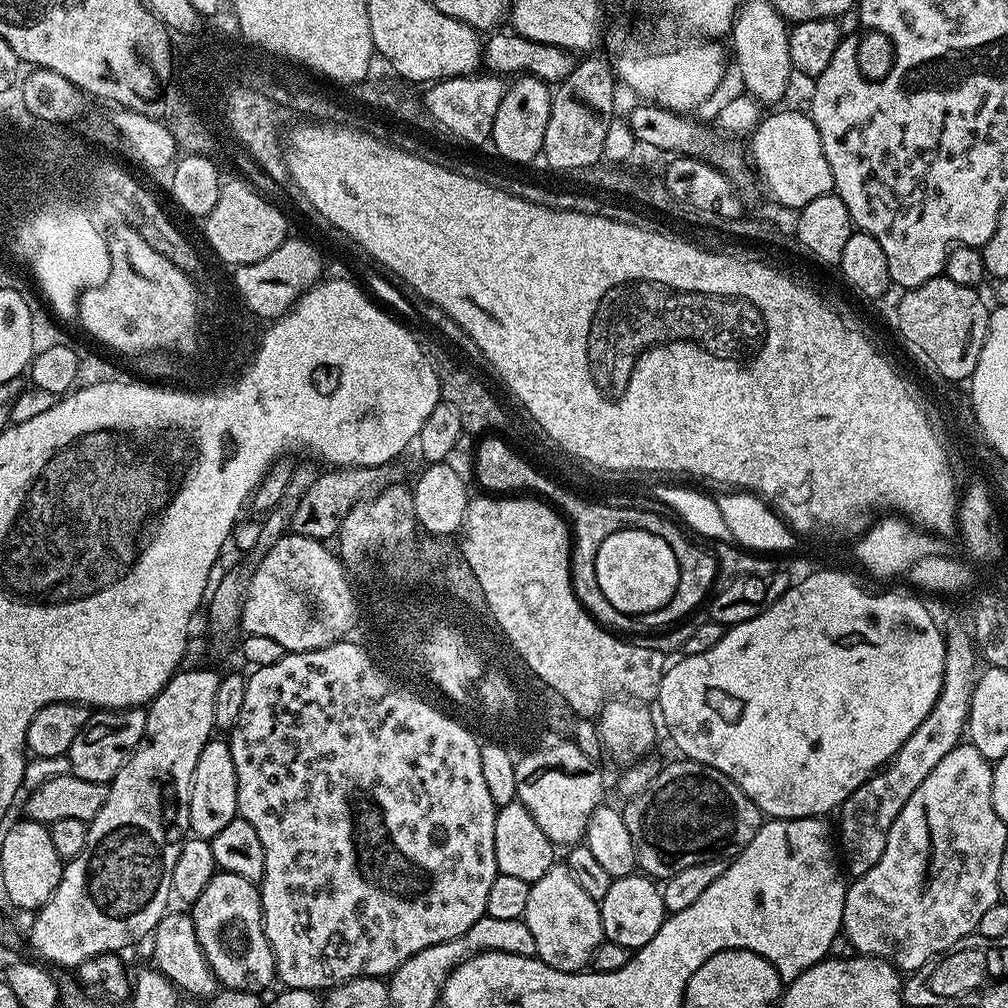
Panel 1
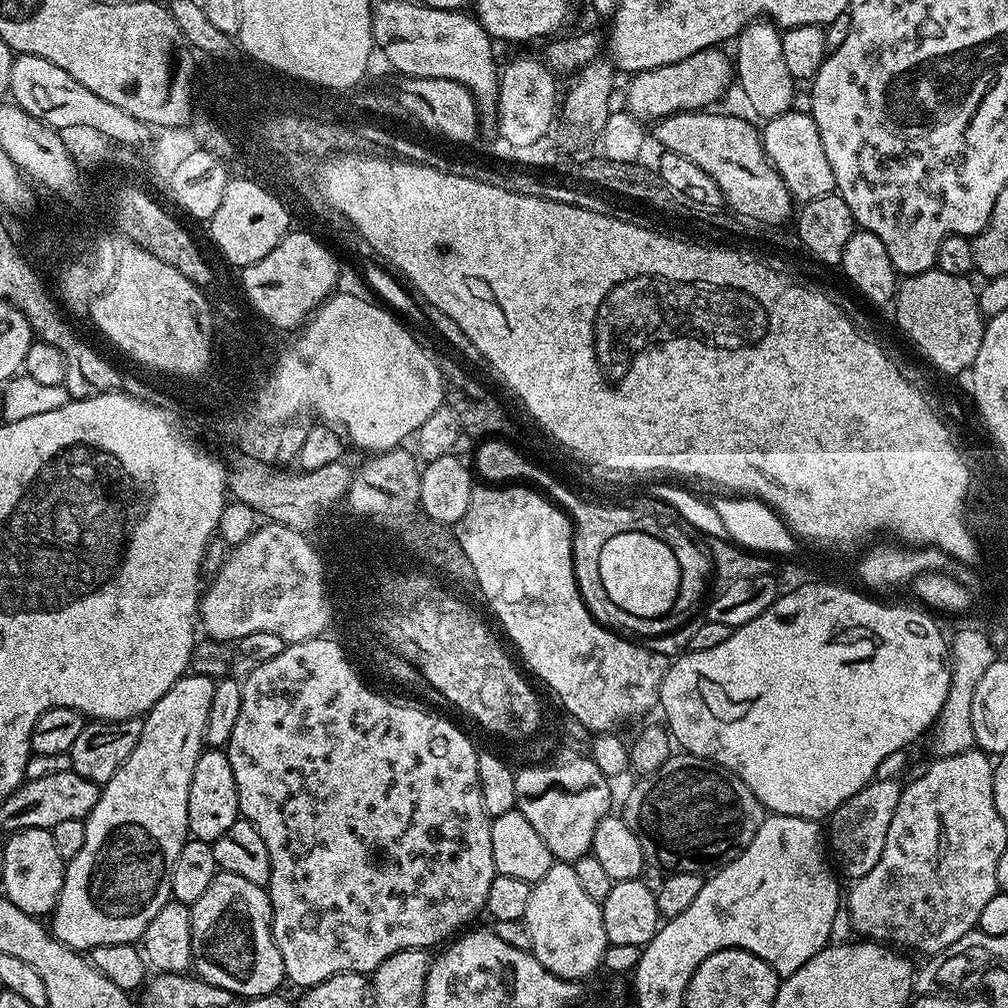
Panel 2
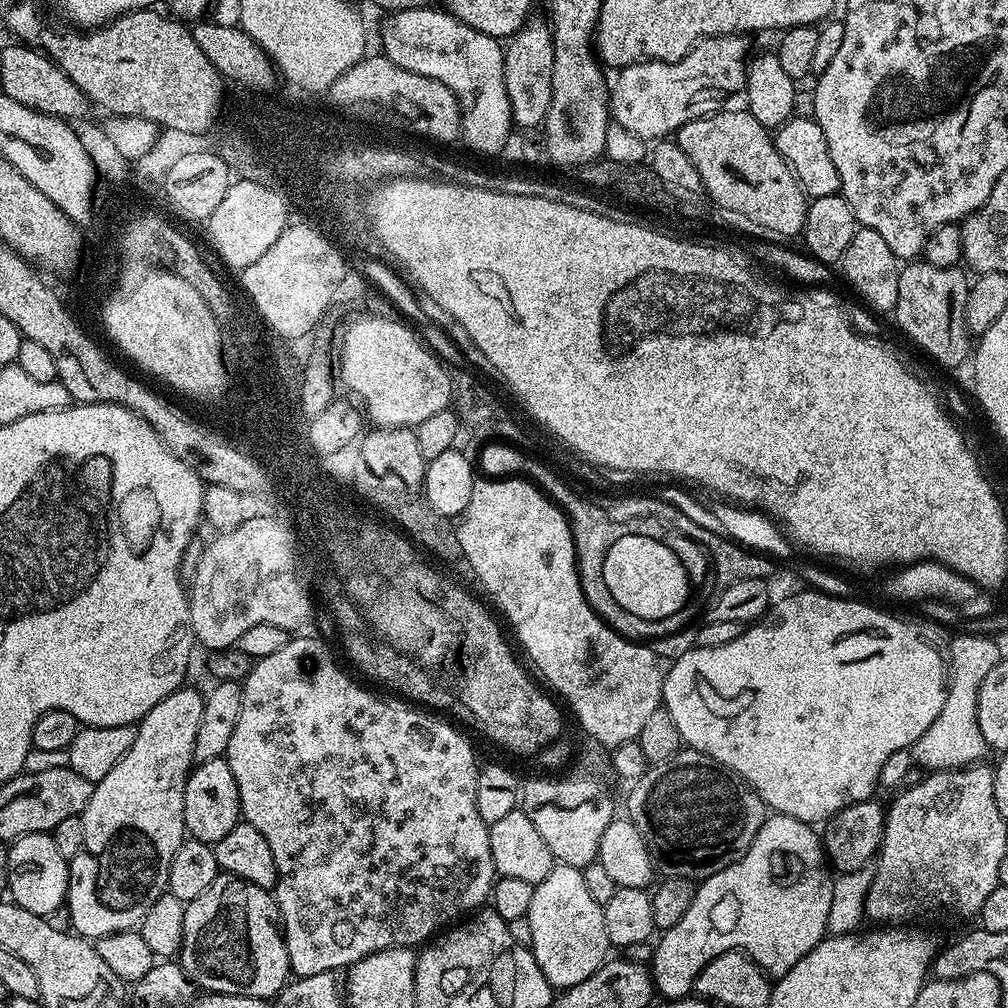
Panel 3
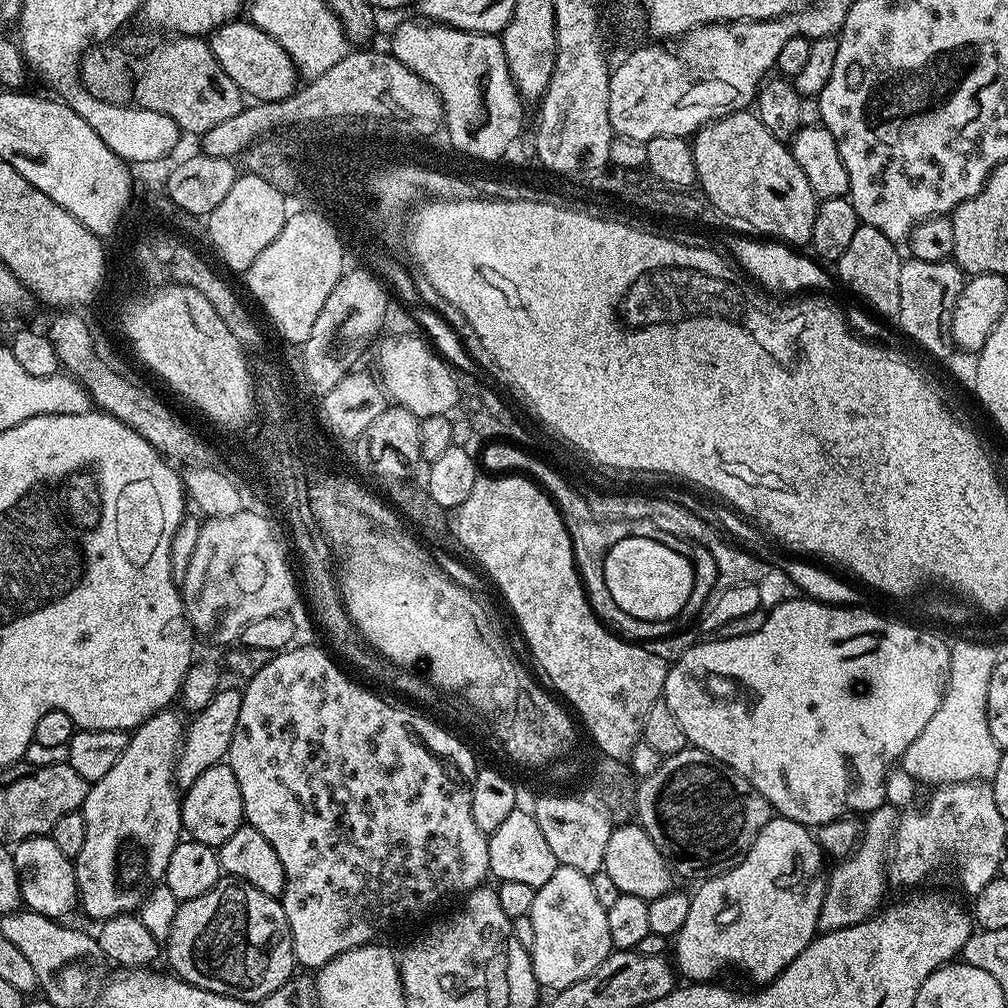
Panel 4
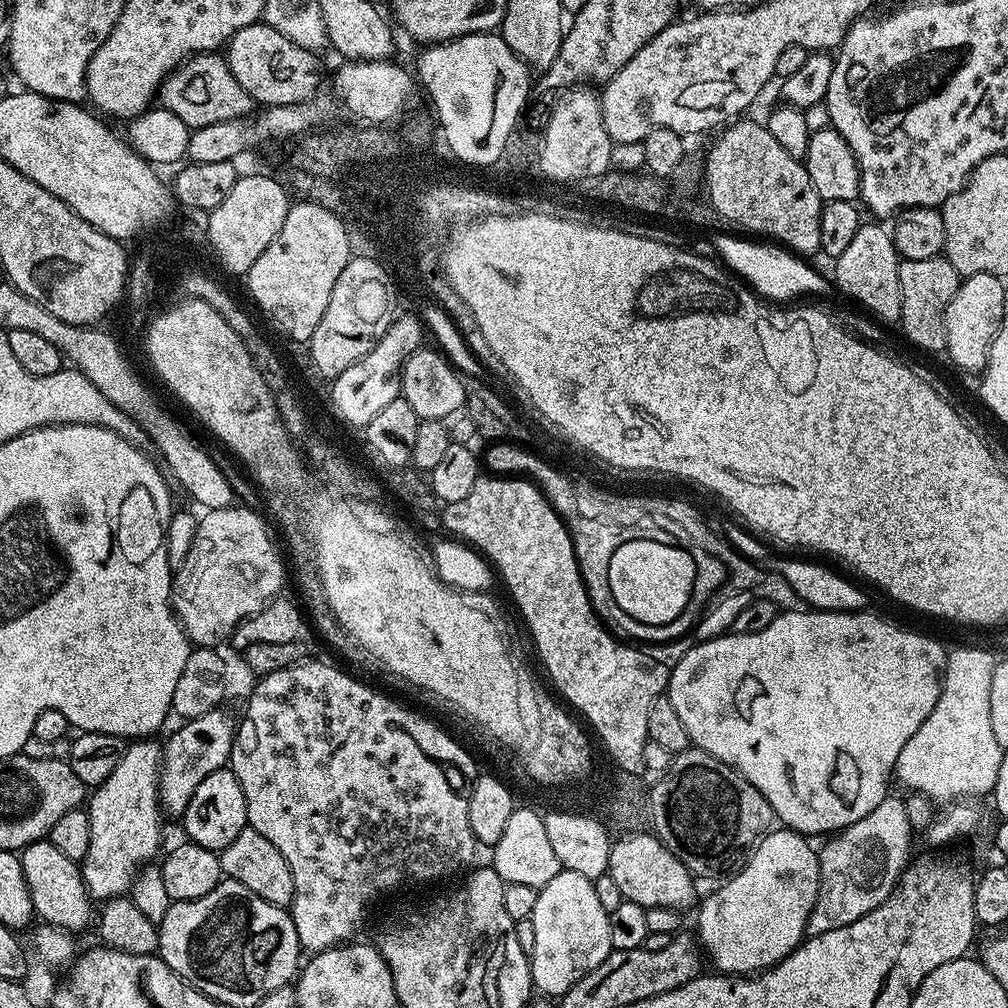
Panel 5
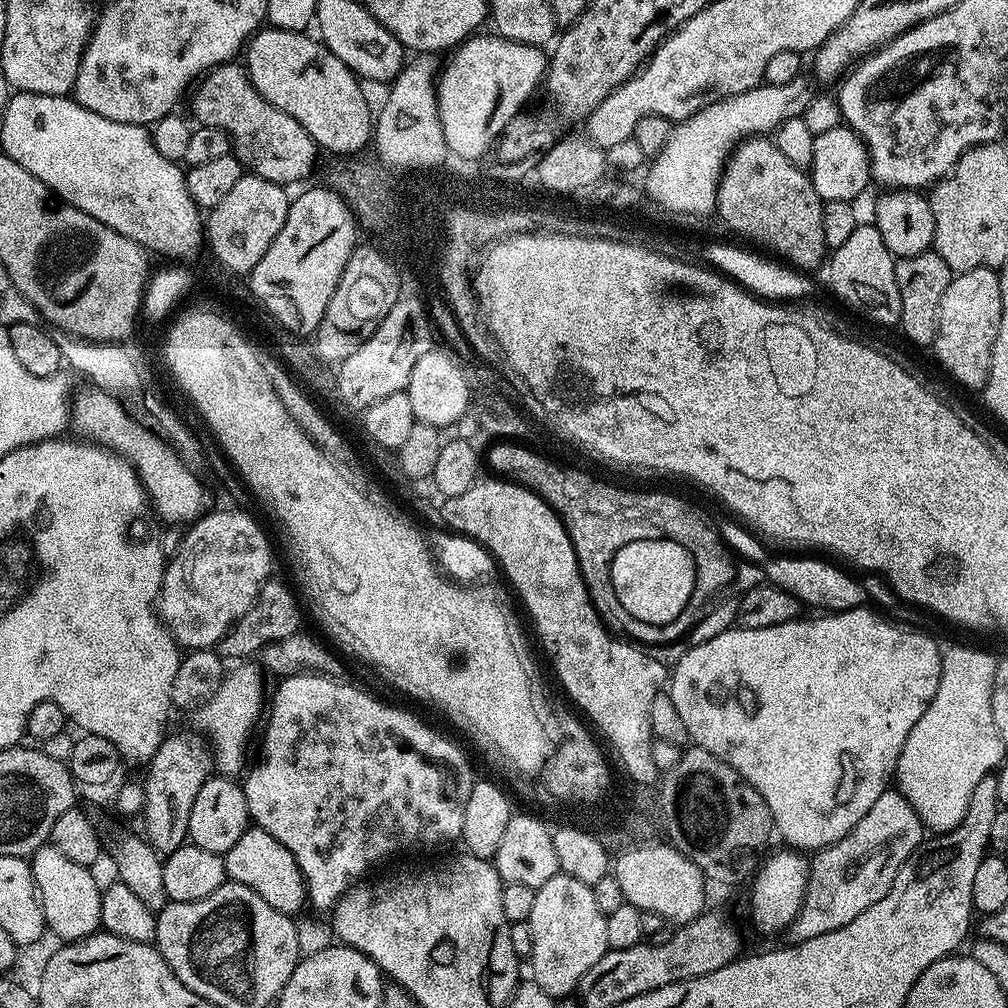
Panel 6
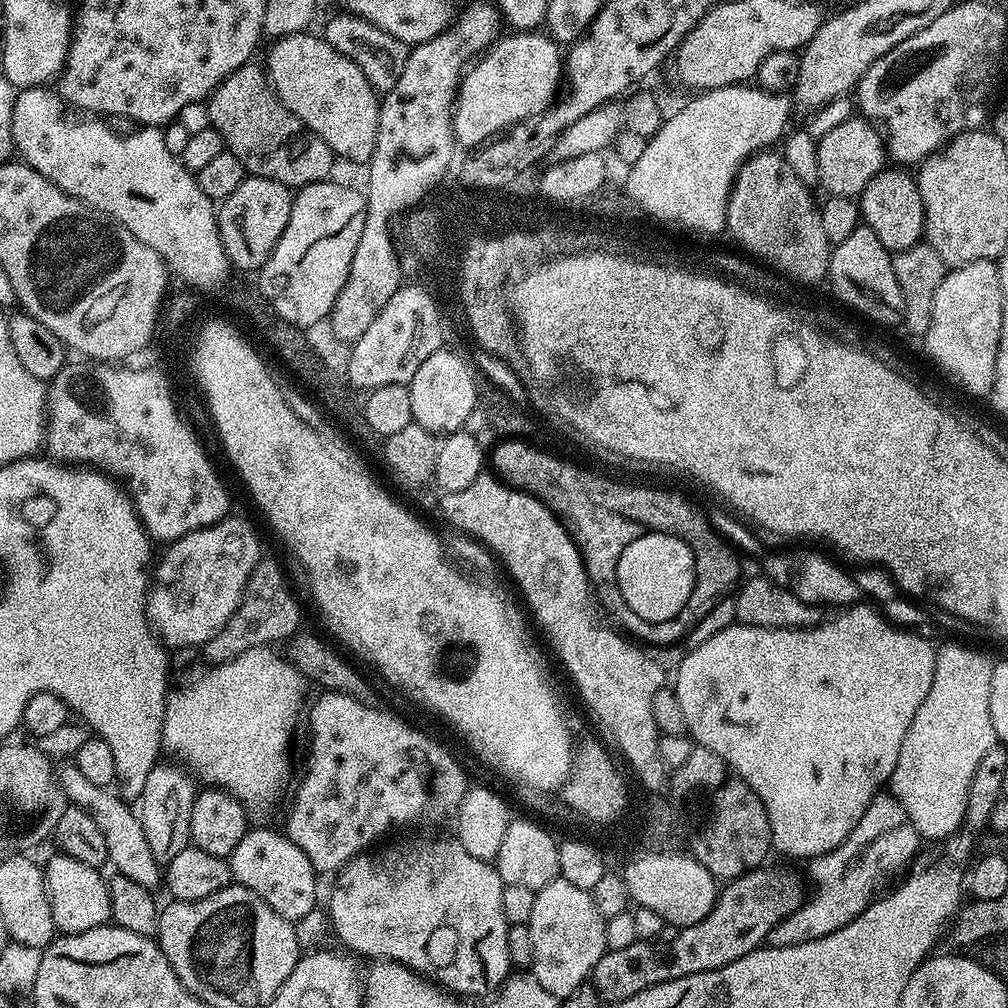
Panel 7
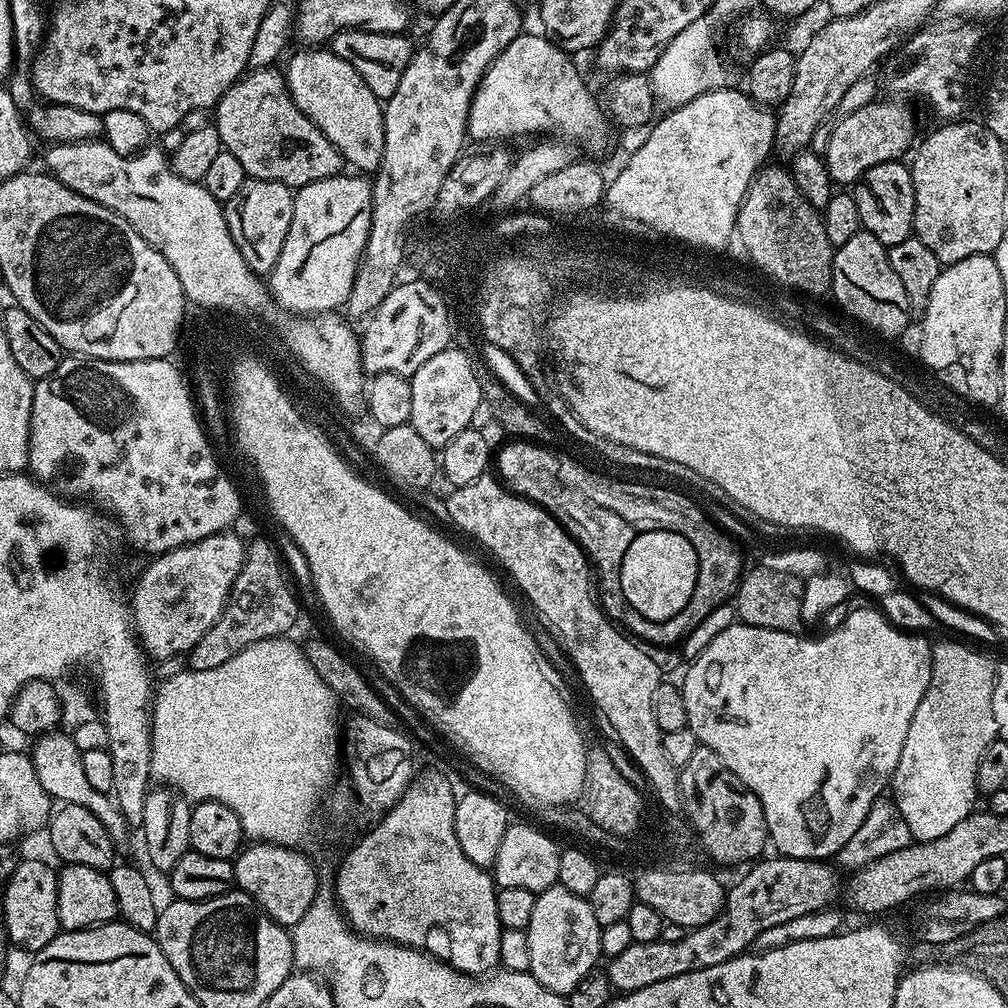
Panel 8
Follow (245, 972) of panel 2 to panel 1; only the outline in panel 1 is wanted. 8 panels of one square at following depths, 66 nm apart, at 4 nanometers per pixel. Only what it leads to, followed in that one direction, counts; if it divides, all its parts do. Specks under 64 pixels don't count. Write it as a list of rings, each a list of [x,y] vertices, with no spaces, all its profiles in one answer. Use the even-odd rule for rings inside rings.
[[[217,871],[210,878],[210,886],[202,890],[200,897],[190,904],[190,915],[194,922],[194,930],[198,930],[198,942],[202,946],[202,954],[206,954],[206,962],[210,962],[210,970],[214,970],[217,981],[225,989],[263,993],[277,979],[276,959],[272,953],[270,942],[266,938],[264,919],[262,918],[262,902],[260,889],[253,881],[238,878],[238,874]]]

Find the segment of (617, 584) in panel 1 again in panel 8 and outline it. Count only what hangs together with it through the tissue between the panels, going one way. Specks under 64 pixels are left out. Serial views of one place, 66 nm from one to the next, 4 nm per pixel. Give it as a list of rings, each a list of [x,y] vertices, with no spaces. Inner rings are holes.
[[[654,529],[636,534],[621,562],[621,588],[630,606],[640,608],[644,616],[672,616],[676,608],[690,602],[698,579],[698,555],[693,546],[680,533],[666,529]]]

